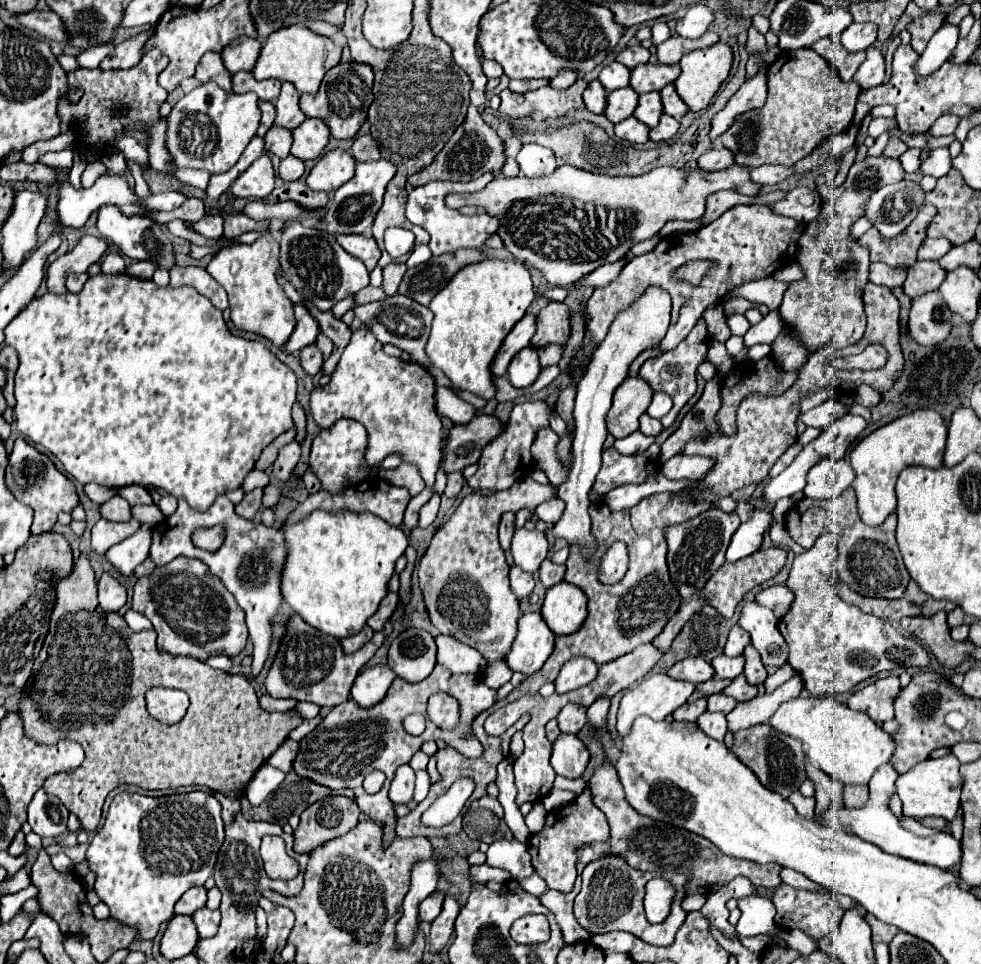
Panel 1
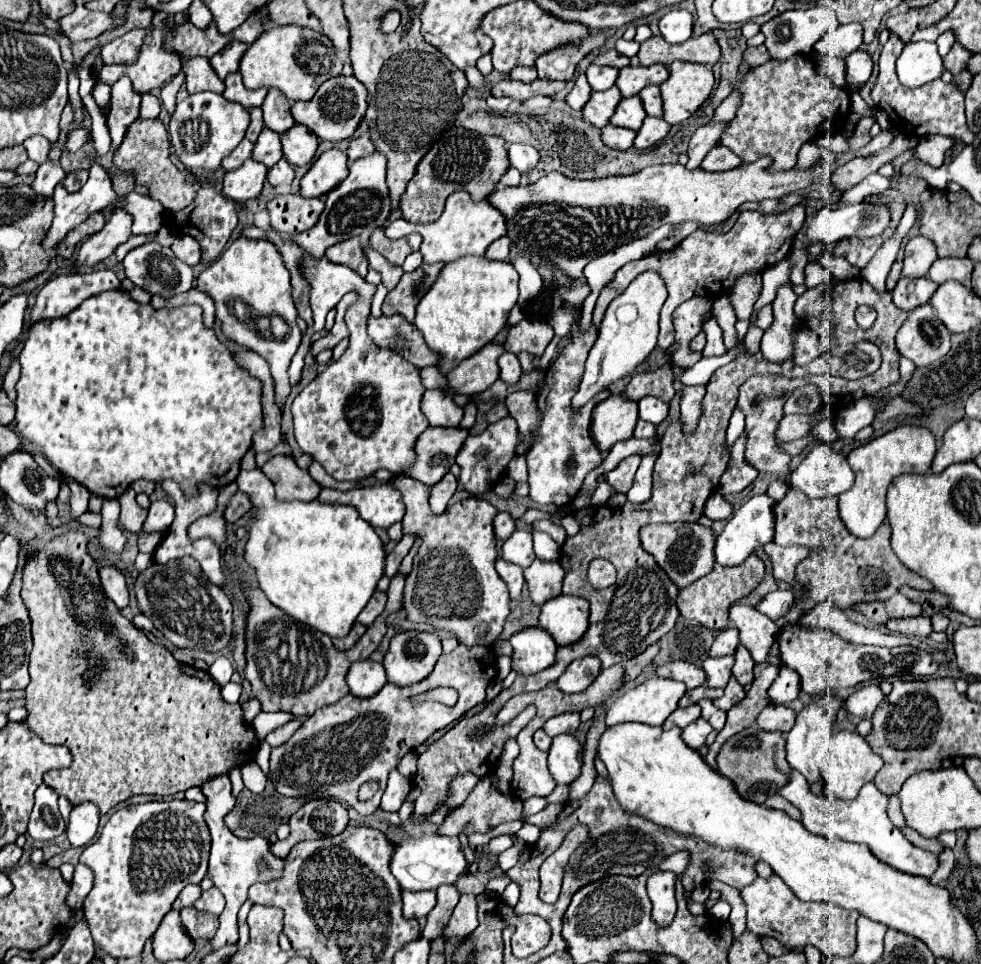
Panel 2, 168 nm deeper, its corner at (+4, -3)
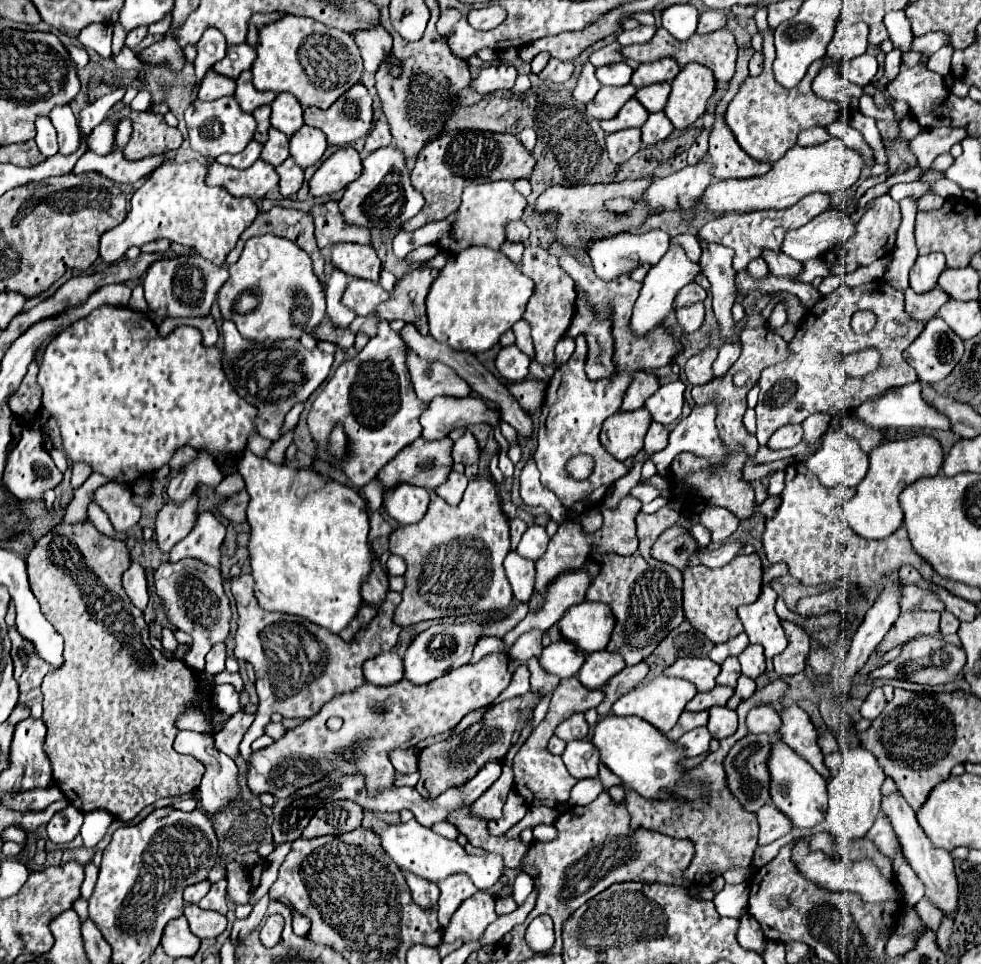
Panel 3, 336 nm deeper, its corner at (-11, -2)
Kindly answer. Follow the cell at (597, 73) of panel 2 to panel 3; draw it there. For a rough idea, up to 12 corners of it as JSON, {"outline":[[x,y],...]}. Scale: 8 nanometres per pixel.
{"outline":[[625,62],[597,68],[603,86],[629,84],[633,68]]}

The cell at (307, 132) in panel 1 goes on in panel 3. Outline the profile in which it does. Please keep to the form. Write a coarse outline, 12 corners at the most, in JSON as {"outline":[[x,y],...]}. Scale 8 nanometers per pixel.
{"outline":[[303,126],[289,138],[301,168],[317,164],[327,150],[325,134]]}

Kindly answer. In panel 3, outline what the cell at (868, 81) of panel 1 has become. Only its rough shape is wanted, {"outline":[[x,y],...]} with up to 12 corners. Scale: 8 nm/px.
{"outline":[[869,54],[845,62],[843,76],[867,86],[877,74],[877,58]]}

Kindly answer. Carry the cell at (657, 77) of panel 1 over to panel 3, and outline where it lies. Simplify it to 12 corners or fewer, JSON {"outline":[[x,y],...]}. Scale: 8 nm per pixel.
{"outline":[[671,58],[641,64],[631,84],[645,88],[671,82],[679,66]]}

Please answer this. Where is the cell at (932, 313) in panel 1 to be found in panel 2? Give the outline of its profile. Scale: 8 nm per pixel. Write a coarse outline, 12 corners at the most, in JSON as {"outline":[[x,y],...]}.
{"outline":[[926,303],[910,313],[896,349],[916,367],[950,351],[950,333]]}

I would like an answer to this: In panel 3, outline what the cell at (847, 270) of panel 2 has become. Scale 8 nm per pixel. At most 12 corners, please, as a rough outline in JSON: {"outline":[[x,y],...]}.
{"outline":[[763,252],[773,276],[797,280],[803,264],[787,254]]}

